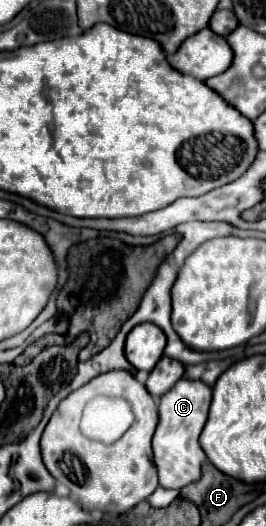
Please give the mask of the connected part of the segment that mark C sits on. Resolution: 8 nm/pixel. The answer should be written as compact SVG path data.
M182 377L158 403L160 423L152 441L154 461L160 475L160 485L168 489L182 489L188 483L200 479L202 463L208 459L200 447L200 433L208 419L212 401L212 387L202 381L190 381Z

